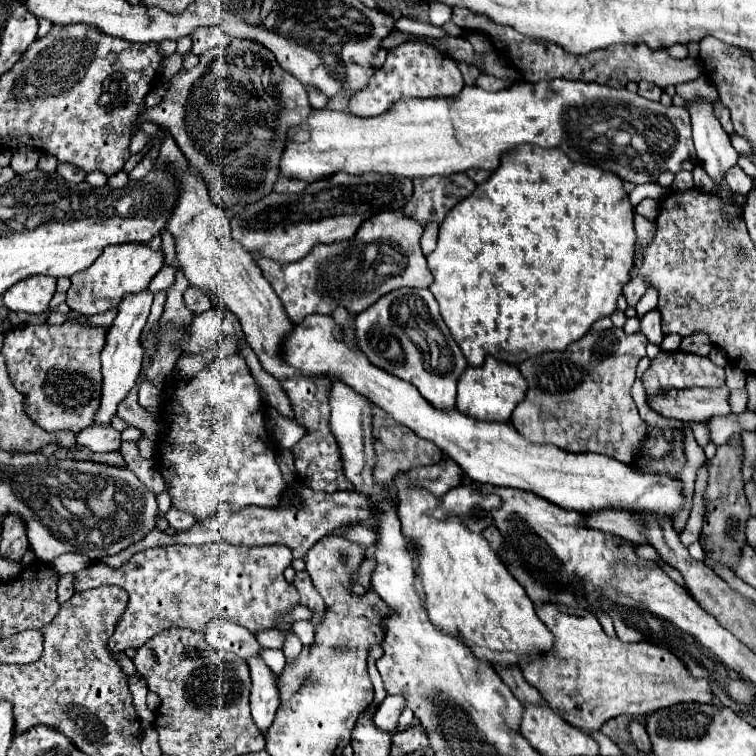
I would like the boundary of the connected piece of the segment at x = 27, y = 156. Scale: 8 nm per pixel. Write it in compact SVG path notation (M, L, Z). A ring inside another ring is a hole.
M20 147L14 151L14 157L12 157L12 163L10 167L16 171L16 173L28 173L36 167L40 159L40 151L36 149L30 149L30 147Z

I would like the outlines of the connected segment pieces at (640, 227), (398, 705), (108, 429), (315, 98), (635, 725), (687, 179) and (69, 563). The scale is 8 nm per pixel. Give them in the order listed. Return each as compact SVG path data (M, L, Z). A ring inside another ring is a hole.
M636 215L636 233L638 233L638 245L646 247L654 235L654 229L656 229L656 221L648 221L640 215Z
M388 695L382 701L382 705L378 707L376 715L374 715L376 727L382 729L382 731L388 731L388 733L394 733L396 727L398 727L398 717L400 717L400 713L402 713L404 707L406 707L404 697L400 697L400 695Z
M90 425L78 433L78 445L88 447L90 451L118 451L120 449L120 431L112 425Z
M304 85L304 87L306 87L306 93L308 93L310 105L316 107L316 109L324 109L326 103L328 103L328 97L326 97L320 89L316 89L316 87L312 87L312 85Z
M634 719L634 721L628 723L628 731L630 731L630 737L632 737L634 745L638 745L640 751L650 753L650 739L648 739L648 735L646 735L646 731L644 731L644 725Z
M678 171L676 179L674 179L674 187L684 191L684 189L692 189L694 181L692 181L692 173L690 171Z
M64 553L64 555L56 557L50 565L52 565L52 569L56 569L56 573L66 575L66 573L78 573L78 571L82 571L88 563L90 563L90 559L86 555Z

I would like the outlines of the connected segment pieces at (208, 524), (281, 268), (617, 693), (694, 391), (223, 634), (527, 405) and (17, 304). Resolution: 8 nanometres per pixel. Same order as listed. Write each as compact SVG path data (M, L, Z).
M300 487L300 495L302 495L302 505L296 503L292 507L280 507L280 509L246 507L240 511L232 511L228 507L222 507L214 515L196 523L192 529L178 532L174 536L168 536L163 531L154 529L142 541L116 555L104 557L101 561L113 568L119 568L127 563L135 553L155 546L208 545L208 543L218 543L218 541L228 541L232 545L248 545L248 547L280 543L280 545L290 547L296 559L302 559L312 549L312 545L320 541L322 537L326 537L332 529L344 527L354 521L374 521L374 517L378 517L380 511L374 508L370 497L363 492L338 491L330 495L330 493L318 493L318 491Z
M402 211L380 213L364 221L350 241L316 245L302 261L292 265L278 265L266 257L256 259L256 265L274 287L292 323L302 321L310 313L332 315L336 307L344 307L348 313L360 313L394 289L430 287L432 273L420 251L422 231L418 221L402 217Z
M544 603L540 609L536 609L538 617L544 621L544 625L554 633L554 649L544 655L540 663L524 663L522 661L522 673L530 685L534 685L546 703L552 707L554 713L562 715L562 719L582 731L600 731L600 727L616 717L630 713L632 717L642 717L644 713L658 711L662 707L672 707L676 703L712 703L712 689L706 679L696 679L690 675L686 665L678 661L674 653L668 649L662 649L658 645L638 641L638 643L622 643L618 637L608 637L604 629L600 627L598 619L590 611L578 611L570 613L564 605L558 603Z
M728 387L668 389L664 393L648 397L648 407L666 419L704 423L714 415L730 413Z
M210 621L206 627L206 641L218 651L230 651L242 659L250 659L260 651L254 633L228 621Z
M612 327L600 333L586 333L564 351L548 351L526 359L518 369L528 381L528 393L512 413L514 429L530 443L554 445L574 453L604 453L630 465L634 453L640 451L640 445L648 435L648 425L640 419L636 403L630 397L630 387L636 379L636 365L646 355L646 345L648 339L642 333L626 335L622 329Z
M30 277L26 281L18 281L18 285L10 287L4 293L4 305L10 311L44 313L54 293L56 293L54 277Z

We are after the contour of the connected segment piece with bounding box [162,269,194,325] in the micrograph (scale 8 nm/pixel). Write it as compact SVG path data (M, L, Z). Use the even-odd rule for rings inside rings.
M178 269L176 273L176 283L174 287L170 287L166 293L168 293L168 301L166 301L166 309L164 309L164 315L162 315L162 325L174 321L178 325L190 325L194 313L186 309L184 301L182 301L182 293L190 287L188 279L184 277L182 269Z

